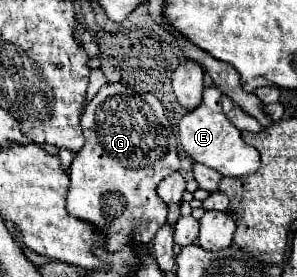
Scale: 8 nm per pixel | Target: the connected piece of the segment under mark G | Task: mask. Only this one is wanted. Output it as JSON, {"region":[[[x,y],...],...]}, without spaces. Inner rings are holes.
{"region":[[[105,84],[95,98],[87,104],[81,116],[81,128],[85,134],[83,148],[75,154],[69,168],[69,192],[67,192],[67,210],[69,214],[89,220],[107,234],[107,250],[115,252],[125,244],[143,242],[149,244],[157,230],[167,220],[167,204],[157,196],[157,184],[179,170],[177,156],[177,138],[171,130],[171,124],[165,116],[163,104],[153,94],[139,94],[129,90],[125,84]]]}

